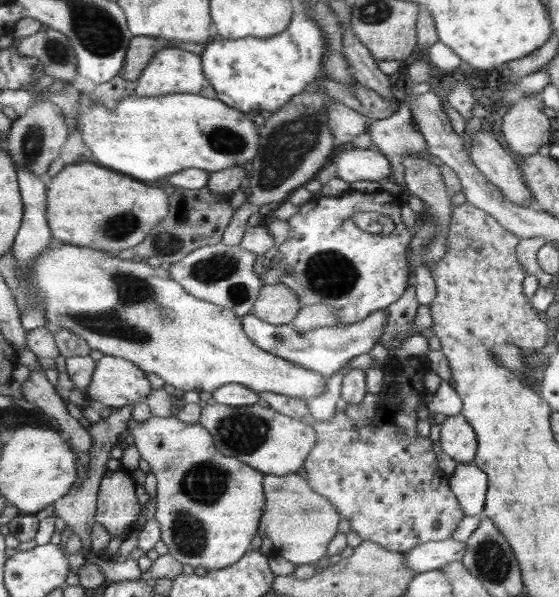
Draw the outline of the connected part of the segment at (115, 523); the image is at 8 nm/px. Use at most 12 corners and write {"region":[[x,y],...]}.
{"region":[[107,470],[96,497],[96,521],[117,537],[142,511],[135,481]]}

